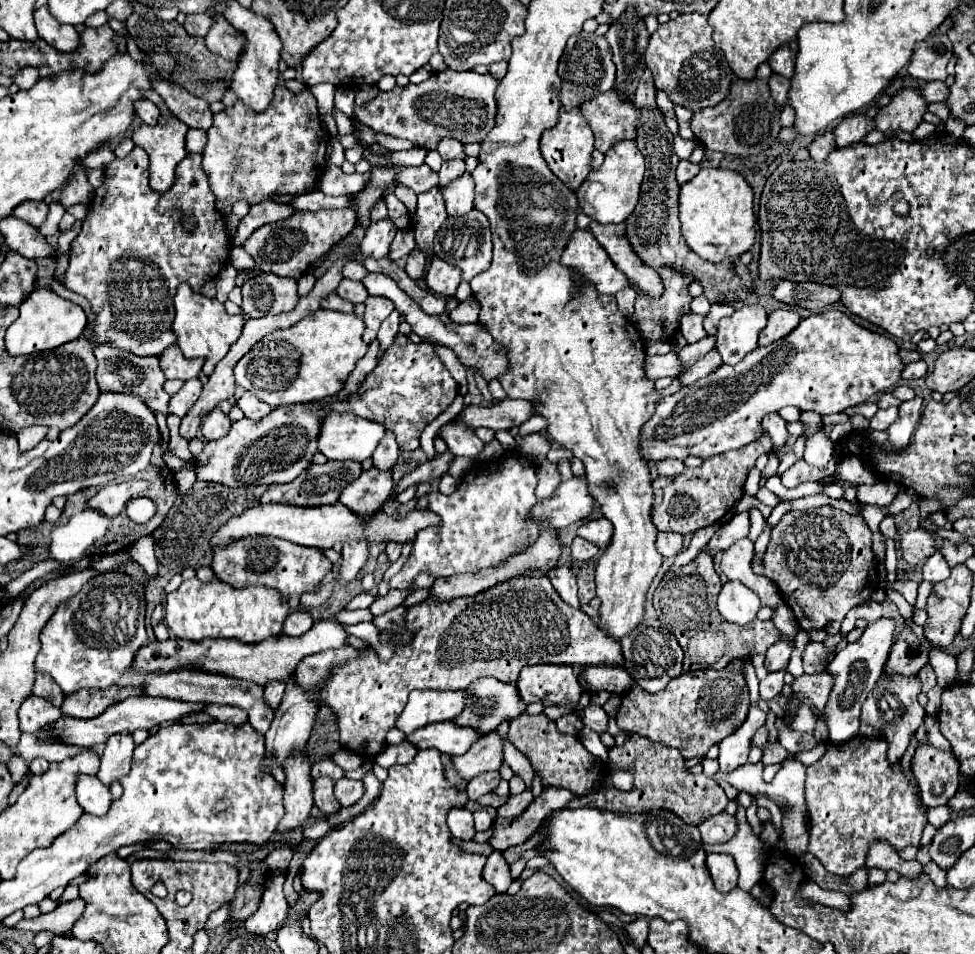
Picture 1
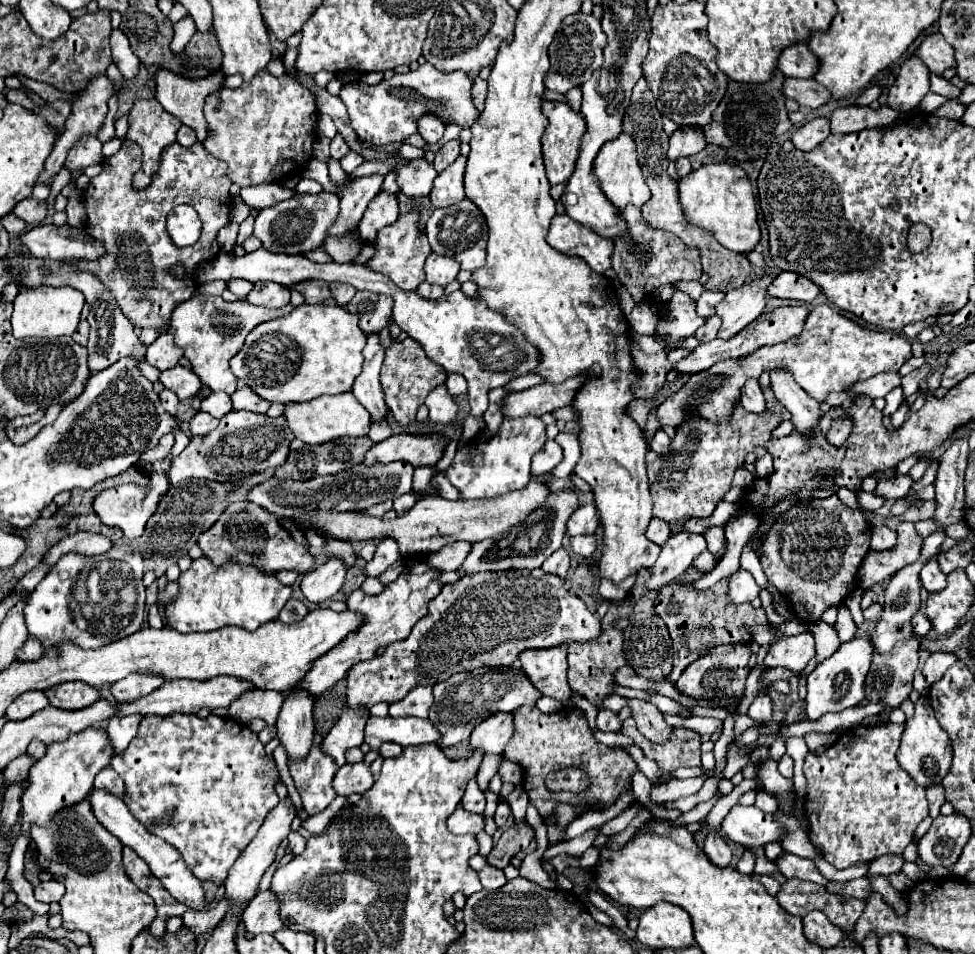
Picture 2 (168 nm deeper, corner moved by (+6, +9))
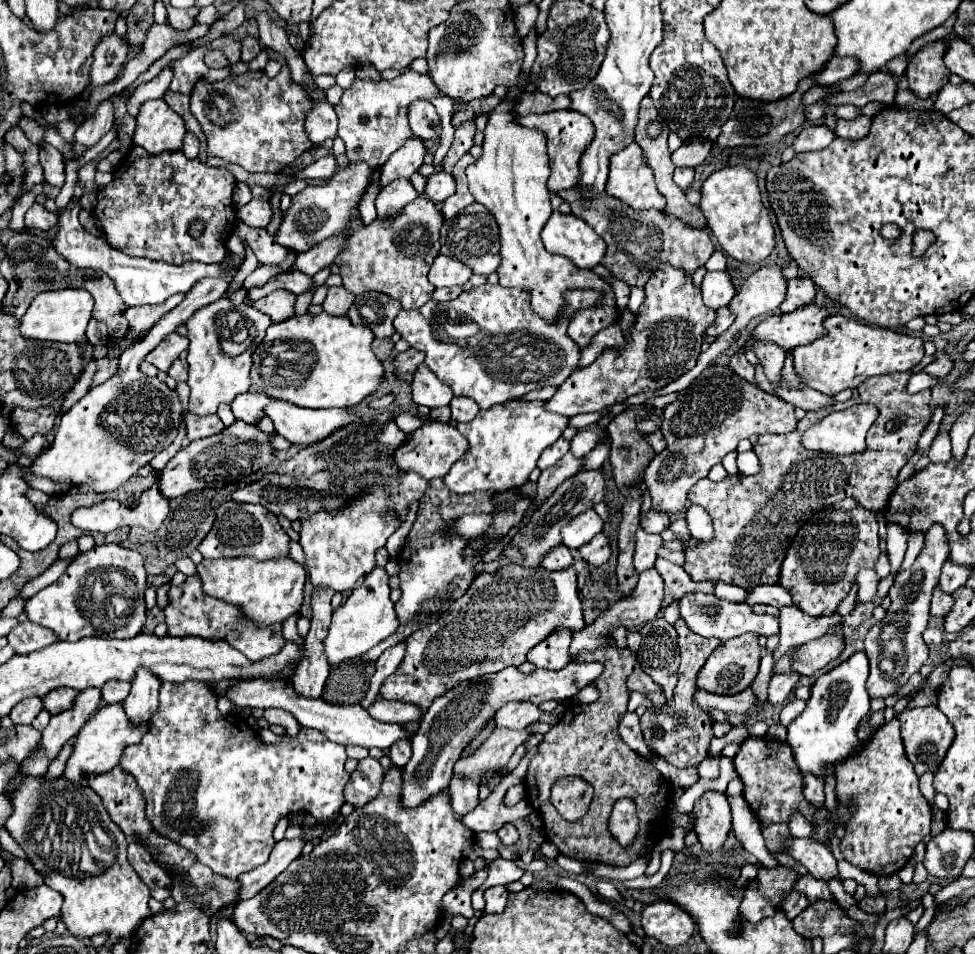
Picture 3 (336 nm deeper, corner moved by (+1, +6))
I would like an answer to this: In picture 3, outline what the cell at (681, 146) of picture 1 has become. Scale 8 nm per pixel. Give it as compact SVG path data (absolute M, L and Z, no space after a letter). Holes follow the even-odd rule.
M708 140L684 142L676 152L672 152L672 162L676 166L692 166L692 168L696 168L698 164L702 164L706 160L710 148L712 148L712 142L708 142Z

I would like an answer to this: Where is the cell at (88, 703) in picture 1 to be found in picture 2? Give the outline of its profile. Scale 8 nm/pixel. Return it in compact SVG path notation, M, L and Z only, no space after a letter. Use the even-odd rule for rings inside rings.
M69 681L69 683L55 685L47 689L45 695L49 699L49 705L59 709L71 709L71 711L89 707L99 699L99 691L93 689L91 685L85 685L83 681Z

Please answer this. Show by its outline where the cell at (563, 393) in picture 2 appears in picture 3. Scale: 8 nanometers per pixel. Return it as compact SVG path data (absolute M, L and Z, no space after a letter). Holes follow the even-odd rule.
M670 264L662 268L646 282L646 300L636 314L636 326L626 338L622 354L616 350L604 350L590 366L572 372L556 394L544 402L548 412L562 416L576 416L584 412L600 412L606 406L626 400L632 394L656 390L688 372L702 350L704 332L714 322L716 312L702 302L700 288L692 284L692 278Z

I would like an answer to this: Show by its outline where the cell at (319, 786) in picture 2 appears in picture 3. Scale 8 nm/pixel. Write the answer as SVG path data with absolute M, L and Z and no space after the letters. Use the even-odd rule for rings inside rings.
M162 684L162 688L160 688L160 708L154 714L154 720L150 720L148 732L142 736L142 740L138 744L134 744L134 746L130 746L122 752L120 766L136 778L138 788L142 790L144 800L146 800L146 816L148 816L152 828L160 836L164 836L164 838L176 842L178 846L186 848L188 852L192 852L202 864L210 866L212 872L216 872L220 876L226 876L230 880L236 880L242 872L250 872L250 870L254 870L256 866L260 866L268 860L268 854L274 848L272 830L284 814L302 810L302 812L312 814L316 820L328 820L330 816L334 816L344 804L344 786L350 780L350 774L344 770L344 762L346 762L344 746L328 740L322 732L302 728L300 736L296 736L296 738L284 736L284 740L280 744L270 746L270 744L264 744L260 740L260 736L248 726L248 722L242 716L238 716L238 714L220 714L216 710L216 700L218 700L216 694L206 684Z

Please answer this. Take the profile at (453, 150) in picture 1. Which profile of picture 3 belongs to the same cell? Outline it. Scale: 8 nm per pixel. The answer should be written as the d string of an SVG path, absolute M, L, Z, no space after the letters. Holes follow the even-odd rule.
M426 100L410 104L410 128L420 140L438 140L442 136L442 124L436 108Z

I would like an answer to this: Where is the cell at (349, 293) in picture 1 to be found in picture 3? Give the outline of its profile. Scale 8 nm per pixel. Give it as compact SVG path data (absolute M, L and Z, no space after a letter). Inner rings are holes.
M332 286L328 288L328 296L324 300L324 310L332 316L344 316L348 312L348 308L354 302L354 294L348 292L344 286Z

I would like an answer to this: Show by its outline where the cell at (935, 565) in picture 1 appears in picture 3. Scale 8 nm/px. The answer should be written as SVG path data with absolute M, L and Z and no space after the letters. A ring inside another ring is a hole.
M936 586L934 594L932 594L932 602L930 602L930 614L932 616L946 616L946 612L952 608L952 596L942 592L940 586Z

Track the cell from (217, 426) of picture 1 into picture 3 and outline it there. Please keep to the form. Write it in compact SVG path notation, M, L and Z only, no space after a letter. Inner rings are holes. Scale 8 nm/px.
M216 414L210 416L186 416L186 434L190 440L200 440L200 438L208 438L212 434L218 434L224 430L222 420Z

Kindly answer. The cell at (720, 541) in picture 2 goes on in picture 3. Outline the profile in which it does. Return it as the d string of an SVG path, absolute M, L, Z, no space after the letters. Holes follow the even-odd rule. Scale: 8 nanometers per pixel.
M690 506L686 510L686 522L688 522L688 528L690 528L690 534L696 538L696 540L702 540L702 542L710 542L712 540L712 534L714 534L714 528L712 528L712 520L710 516L706 514L706 510L702 506Z

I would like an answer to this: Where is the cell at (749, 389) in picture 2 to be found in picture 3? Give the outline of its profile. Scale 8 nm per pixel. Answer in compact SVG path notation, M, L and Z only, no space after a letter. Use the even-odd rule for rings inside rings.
M736 352L736 354L730 358L730 368L732 368L740 378L744 378L746 382L756 384L756 378L754 378L754 366L746 360L746 356L744 356L742 352Z

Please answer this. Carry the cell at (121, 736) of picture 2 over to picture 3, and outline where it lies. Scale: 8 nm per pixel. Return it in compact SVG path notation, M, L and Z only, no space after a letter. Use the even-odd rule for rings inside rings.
M138 668L138 676L132 682L130 696L122 702L128 720L134 726L146 724L154 712L158 710L158 694L160 694L160 680L154 680L146 668Z

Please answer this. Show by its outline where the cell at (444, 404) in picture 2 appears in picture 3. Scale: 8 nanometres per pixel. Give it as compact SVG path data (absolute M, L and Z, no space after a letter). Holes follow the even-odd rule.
M422 364L418 368L418 372L414 374L414 384L412 384L412 398L416 404L424 404L430 410L434 408L442 408L448 406L450 400L454 398L454 394L450 392L450 388L446 388L446 384L442 384L428 368L426 364Z

